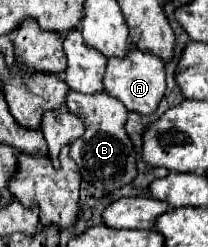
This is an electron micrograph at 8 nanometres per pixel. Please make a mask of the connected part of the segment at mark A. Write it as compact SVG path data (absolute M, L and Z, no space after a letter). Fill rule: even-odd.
M131 48L127 52L127 58L117 58L117 60L111 58L107 62L107 72L103 82L105 82L105 92L123 102L123 106L129 112L153 114L165 94L165 64L157 56L151 56L149 52L139 52L137 48Z

